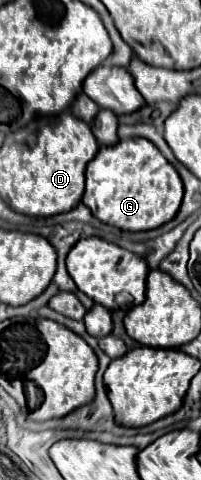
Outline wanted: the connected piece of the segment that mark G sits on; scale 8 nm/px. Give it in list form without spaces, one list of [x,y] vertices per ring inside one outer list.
[[[121,139],[119,143],[111,147],[99,149],[93,161],[89,161],[87,171],[85,171],[85,193],[83,193],[83,205],[89,207],[93,217],[99,221],[125,229],[125,231],[149,231],[157,229],[163,223],[171,221],[181,205],[183,199],[183,183],[175,167],[159,153],[159,149],[147,141],[147,139]]]

